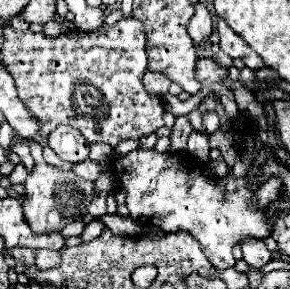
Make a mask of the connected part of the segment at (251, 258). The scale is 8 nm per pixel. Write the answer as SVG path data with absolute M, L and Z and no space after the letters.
M247 239L247 245L243 245L243 261L253 267L261 269L273 259L273 253L267 249L263 239Z

